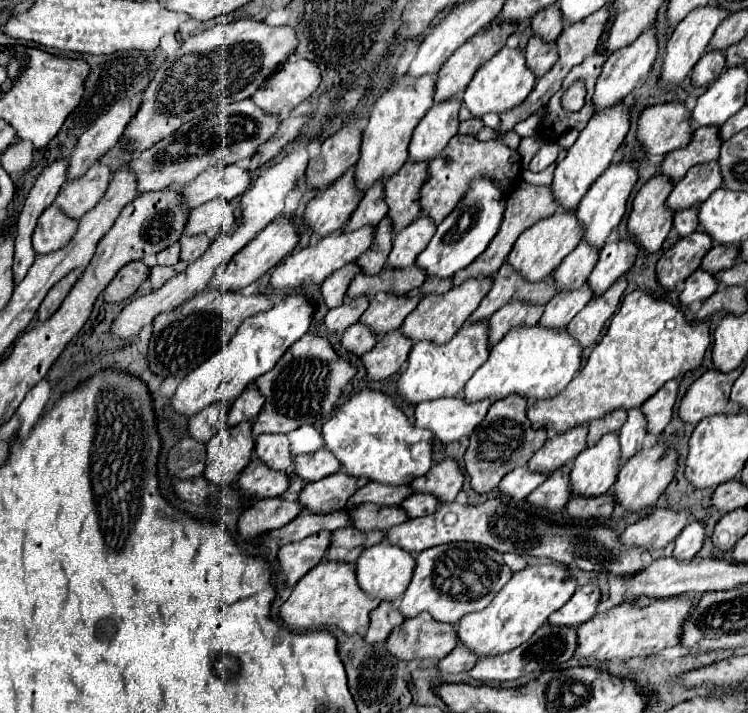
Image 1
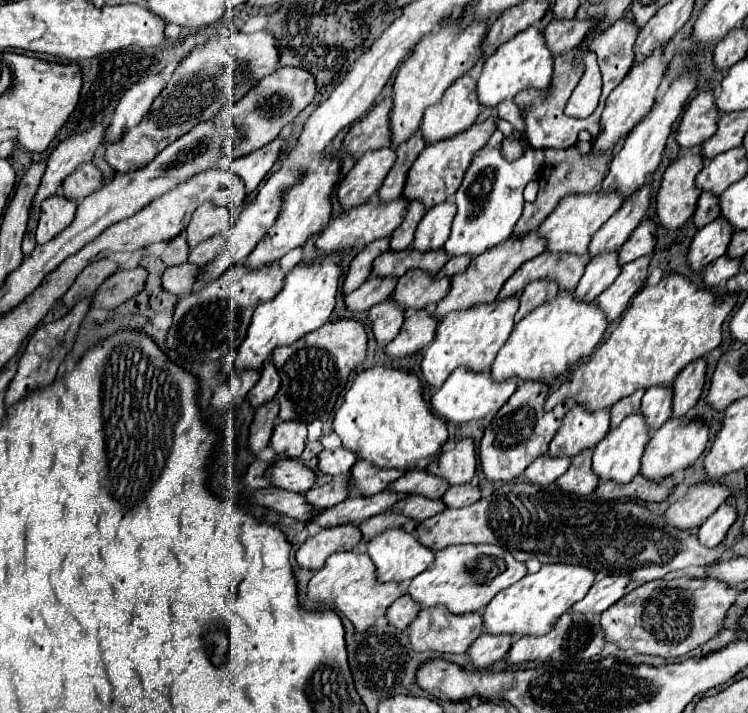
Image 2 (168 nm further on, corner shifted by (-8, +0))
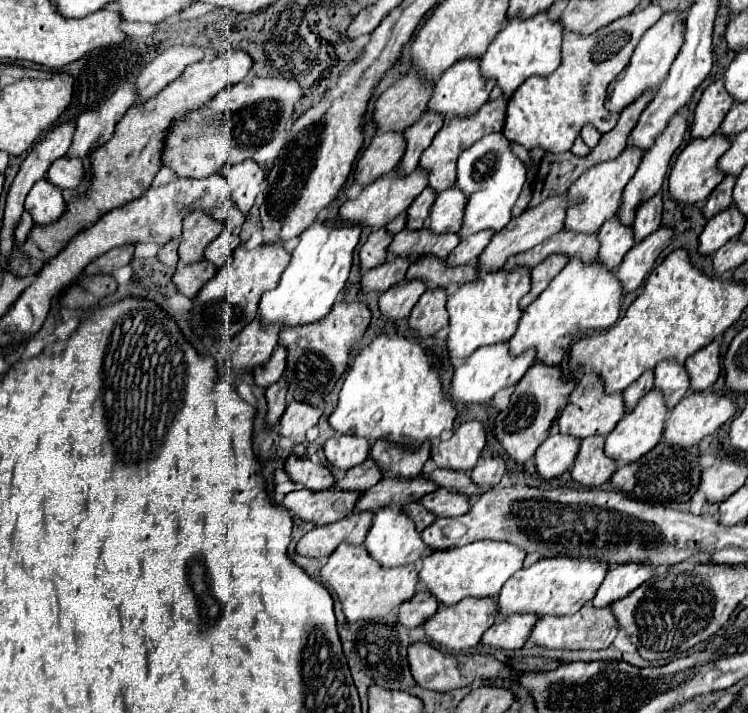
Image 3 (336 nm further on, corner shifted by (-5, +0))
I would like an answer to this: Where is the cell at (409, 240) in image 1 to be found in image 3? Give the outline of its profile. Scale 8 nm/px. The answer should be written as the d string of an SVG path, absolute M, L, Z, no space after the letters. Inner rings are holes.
M458 186L440 192L432 206L428 228L432 232L458 232L458 228L462 226L464 208L466 208L466 194Z

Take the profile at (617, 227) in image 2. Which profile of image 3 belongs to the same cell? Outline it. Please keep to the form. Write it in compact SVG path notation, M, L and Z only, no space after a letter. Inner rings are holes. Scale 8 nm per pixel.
M680 110L680 112L676 112L676 114L670 118L668 126L658 134L658 138L656 138L656 142L652 144L652 148L646 150L646 154L644 154L644 158L642 158L642 164L638 166L634 178L632 178L632 180L628 182L628 186L624 188L624 202L622 202L620 210L618 210L620 220L624 220L626 224L632 224L634 214L636 214L636 208L638 208L644 200L648 200L648 198L652 198L654 194L658 194L658 190L660 190L662 184L664 184L664 176L666 176L666 172L668 172L670 158L672 158L672 154L676 152L676 148L680 146L680 142L684 140L686 130L688 130L688 120L686 120L686 116L684 116L682 110Z

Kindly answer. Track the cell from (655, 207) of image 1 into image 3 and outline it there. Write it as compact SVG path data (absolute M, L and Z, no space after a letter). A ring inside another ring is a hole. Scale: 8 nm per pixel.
M712 134L710 138L694 138L676 158L676 164L670 172L670 194L680 204L698 204L706 202L712 194L712 188L724 180L724 172L718 170L718 160L730 148L732 140L722 134Z

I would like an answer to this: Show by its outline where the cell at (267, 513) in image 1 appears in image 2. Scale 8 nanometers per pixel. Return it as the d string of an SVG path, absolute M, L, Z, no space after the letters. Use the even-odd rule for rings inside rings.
M347 474L335 476L329 484L313 486L303 496L305 496L307 504L311 504L313 508L319 508L319 510L331 508L331 506L335 506L347 498L347 480L349 480Z

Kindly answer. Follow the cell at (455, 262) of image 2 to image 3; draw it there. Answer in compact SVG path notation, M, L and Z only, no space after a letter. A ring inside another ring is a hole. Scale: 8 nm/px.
M476 232L474 236L466 236L466 240L462 240L452 250L452 254L446 258L446 264L448 266L462 266L462 264L472 262L474 258L478 260L478 256L488 246L492 236L494 236L494 232Z

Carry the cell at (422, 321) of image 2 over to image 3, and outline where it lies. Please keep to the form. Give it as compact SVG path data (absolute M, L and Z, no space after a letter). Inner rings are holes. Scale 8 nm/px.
M428 288L422 294L410 314L410 326L418 332L418 336L434 336L438 330L448 326L446 300L446 288Z

